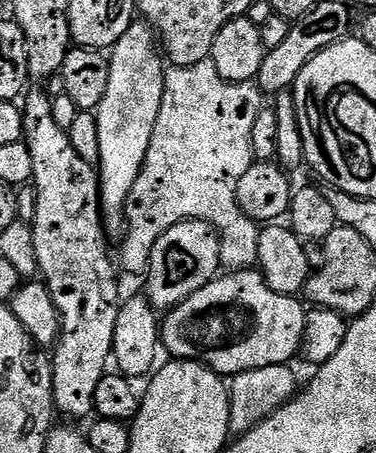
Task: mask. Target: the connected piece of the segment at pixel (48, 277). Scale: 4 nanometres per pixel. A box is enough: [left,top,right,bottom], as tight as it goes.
[21,92,120,418]

